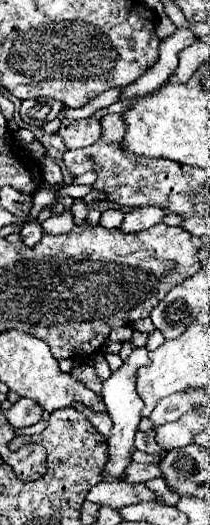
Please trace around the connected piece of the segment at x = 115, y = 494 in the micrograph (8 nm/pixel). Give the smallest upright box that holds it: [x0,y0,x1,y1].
[87,480,159,509]

